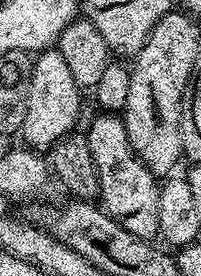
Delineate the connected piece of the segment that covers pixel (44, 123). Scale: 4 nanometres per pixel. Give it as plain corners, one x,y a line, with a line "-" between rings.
59,49
41,50
32,62
32,74
28,78
26,96
26,120
22,131
27,145
37,152
47,151
58,140
69,137
80,118
80,94
82,88
74,80
66,60
62,60

